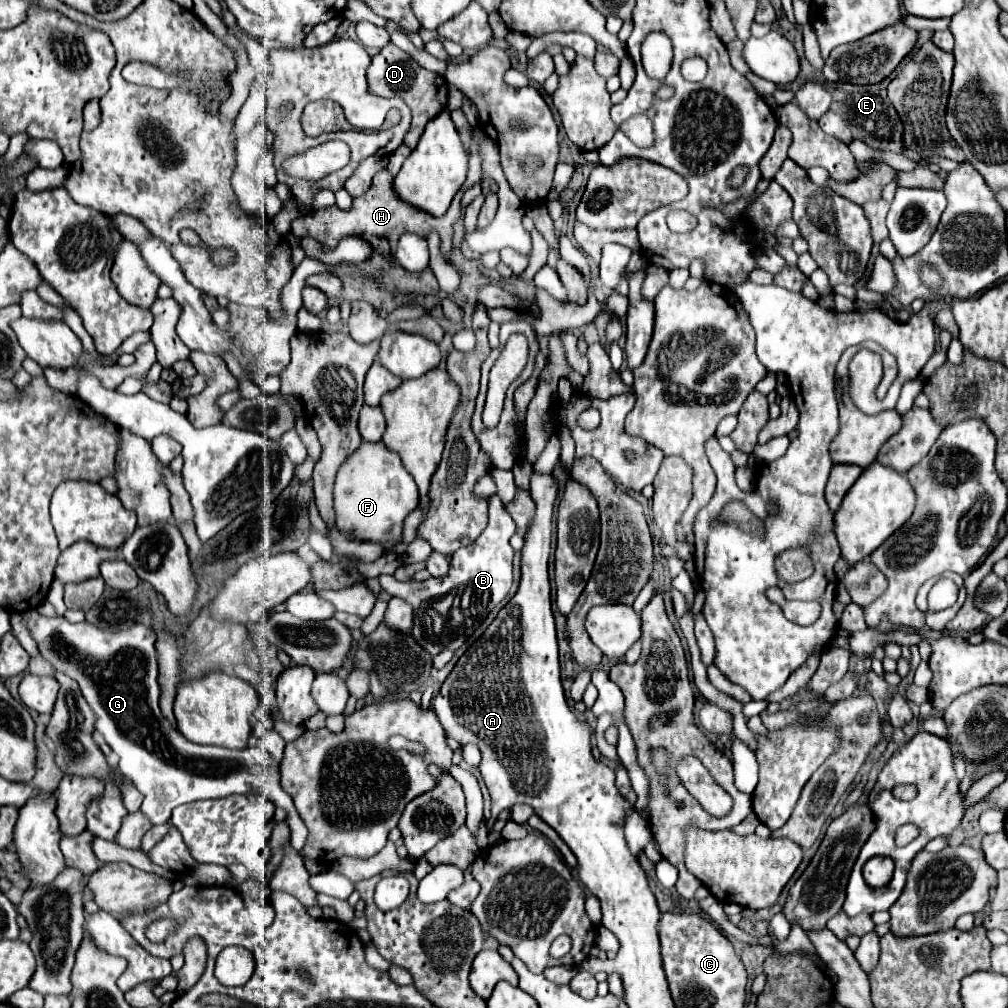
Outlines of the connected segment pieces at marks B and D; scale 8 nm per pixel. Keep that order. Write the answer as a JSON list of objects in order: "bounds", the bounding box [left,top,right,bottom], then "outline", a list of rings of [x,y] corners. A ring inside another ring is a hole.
[{"bounds":[379,495,515,655],"outline":[[[491,495],[489,503],[489,525],[477,537],[475,543],[455,551],[451,555],[451,565],[445,577],[431,577],[429,581],[397,581],[393,575],[379,575],[379,585],[391,595],[405,599],[413,607],[413,631],[419,645],[425,647],[431,655],[437,655],[445,649],[457,651],[473,631],[485,621],[489,611],[505,599],[513,581],[513,549],[509,545],[511,535],[515,533],[515,523],[511,515],[505,511],[503,503]],[[443,597],[451,599],[451,607],[447,615],[441,615],[435,607]]]},{"bounds":[367,45,447,149],"outline":[[[395,45],[381,49],[373,57],[373,61],[367,69],[367,83],[369,83],[371,93],[381,95],[381,97],[401,97],[409,105],[409,109],[413,111],[411,129],[405,135],[405,145],[409,149],[417,147],[417,141],[419,141],[425,125],[447,107],[447,83],[445,83],[445,79],[441,75],[431,73],[431,71],[423,69],[421,65],[417,65],[407,53],[403,53]]]}]

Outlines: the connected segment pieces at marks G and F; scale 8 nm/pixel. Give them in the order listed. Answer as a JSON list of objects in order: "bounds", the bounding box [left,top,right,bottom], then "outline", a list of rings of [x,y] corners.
[{"bounds":[23,609,321,875],"outline":[[[35,609],[27,611],[23,619],[27,619],[25,627],[37,641],[41,657],[53,669],[79,683],[83,697],[97,715],[95,729],[119,755],[119,771],[145,795],[141,809],[153,825],[167,823],[171,811],[183,803],[257,793],[267,797],[275,807],[283,807],[289,813],[287,823],[291,827],[291,847],[295,847],[311,875],[321,871],[317,861],[309,861],[303,855],[307,827],[297,815],[293,799],[281,789],[279,767],[273,763],[273,759],[267,757],[265,769],[263,751],[257,747],[231,751],[223,747],[191,743],[163,717],[159,709],[161,689],[157,683],[155,659],[157,637],[149,627],[137,623],[127,631],[105,631],[85,621],[69,623],[65,617],[43,617]]]},{"bounds":[333,441,419,553],"outline":[[[365,441],[339,467],[333,499],[339,531],[349,531],[355,541],[379,543],[389,553],[403,541],[403,519],[417,507],[419,491],[397,453],[391,453],[381,441]]]}]

